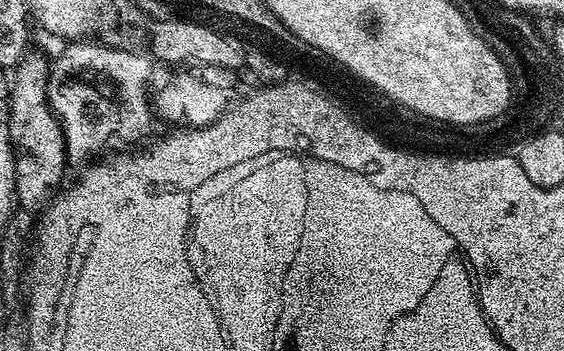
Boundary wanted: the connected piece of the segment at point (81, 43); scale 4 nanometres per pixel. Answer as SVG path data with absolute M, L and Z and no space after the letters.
M81 39L65 44L62 53L56 55L50 65L47 103L60 121L67 160L72 163L88 163L109 151L139 146L143 142L140 140L152 129L152 109L148 106L148 80L152 77L153 62L149 54L144 51L135 53L132 49L119 49L116 45L103 45L98 40L100 39Z

